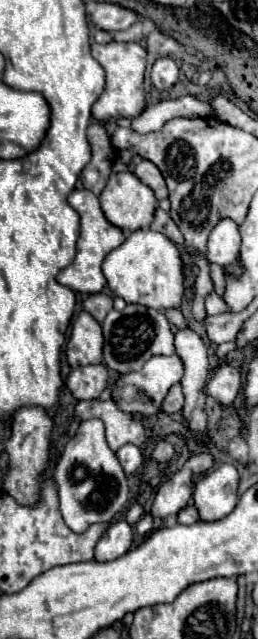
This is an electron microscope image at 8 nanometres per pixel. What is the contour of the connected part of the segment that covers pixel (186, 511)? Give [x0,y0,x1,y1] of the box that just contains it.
[176,504,200,524]

